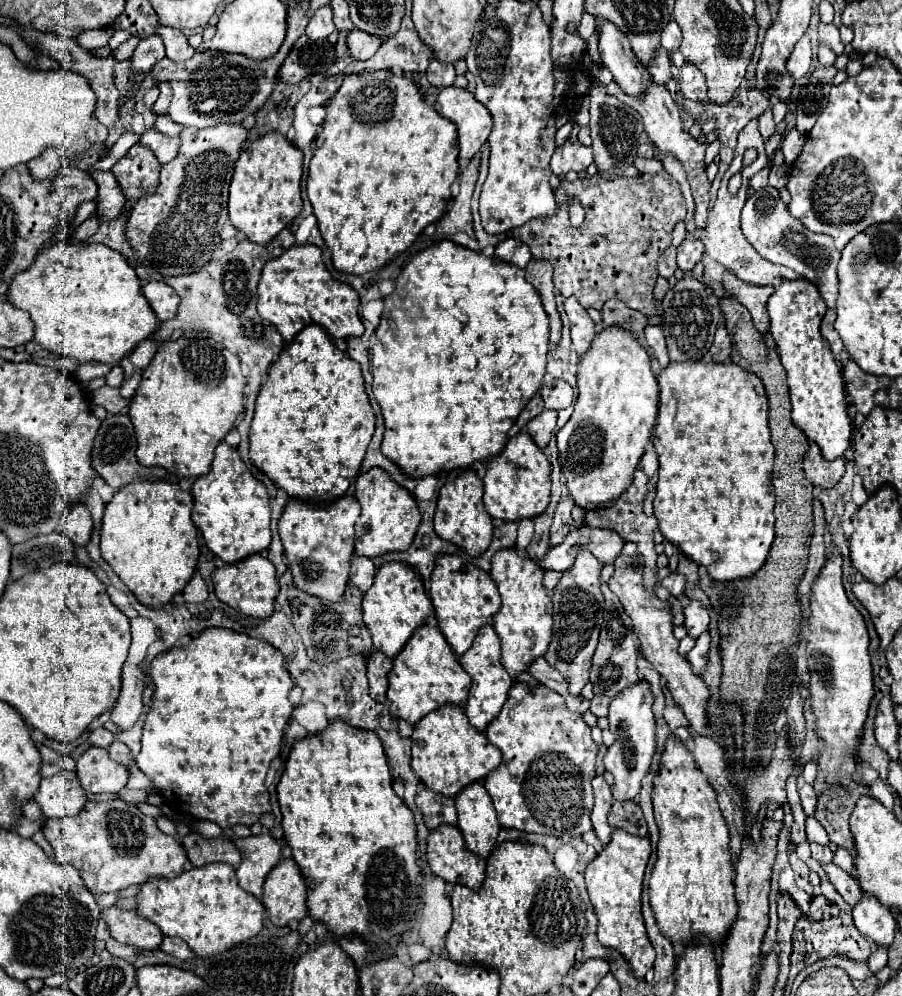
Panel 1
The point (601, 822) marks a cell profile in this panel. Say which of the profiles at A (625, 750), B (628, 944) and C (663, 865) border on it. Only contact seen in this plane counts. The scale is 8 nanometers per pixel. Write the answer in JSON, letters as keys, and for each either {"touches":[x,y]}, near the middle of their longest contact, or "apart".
{"A":{"touches":[611,793]},"B":{"touches":[610,837]},"C":"apart"}

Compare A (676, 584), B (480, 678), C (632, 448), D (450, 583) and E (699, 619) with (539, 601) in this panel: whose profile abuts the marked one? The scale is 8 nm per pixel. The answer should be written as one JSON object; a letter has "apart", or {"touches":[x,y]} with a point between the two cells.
{"A":"apart","B":{"touches":[500,654]},"C":"apart","D":{"touches":[499,594]},"E":"apart"}

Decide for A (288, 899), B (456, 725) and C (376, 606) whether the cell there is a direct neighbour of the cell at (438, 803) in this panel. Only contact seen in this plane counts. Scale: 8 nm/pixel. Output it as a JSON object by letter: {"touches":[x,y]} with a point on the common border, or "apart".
{"A":"apart","B":{"touches":[439,793]},"C":"apart"}

